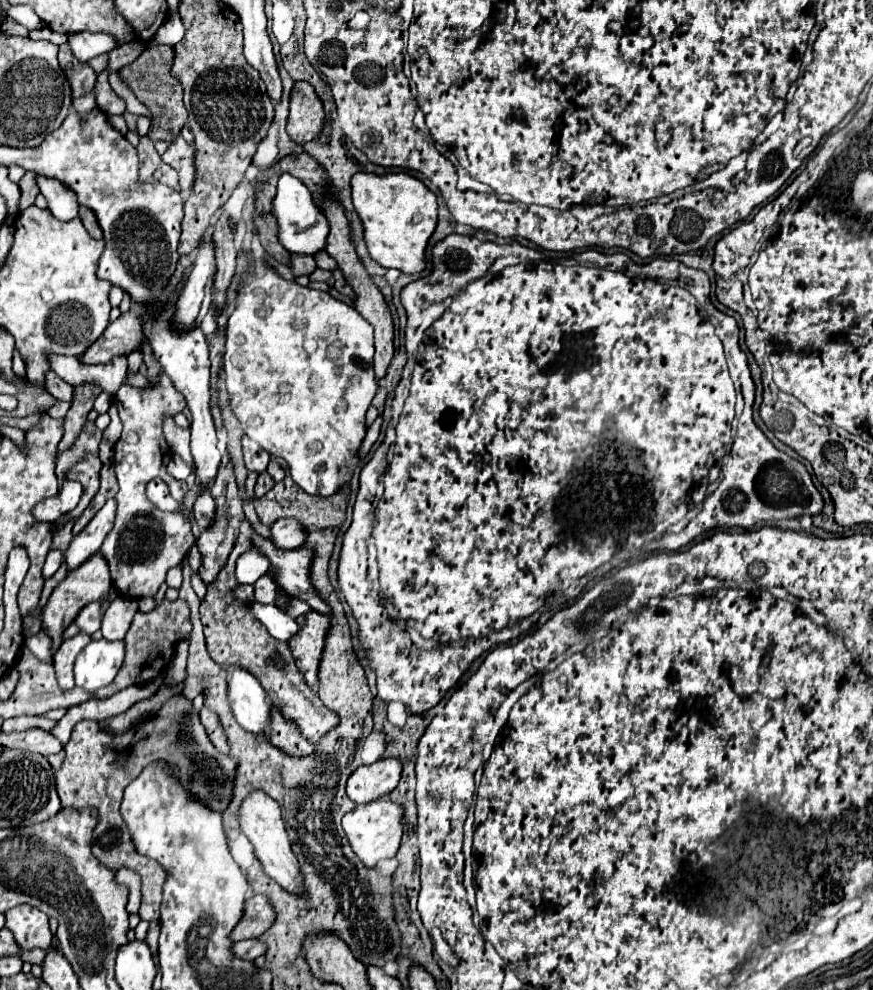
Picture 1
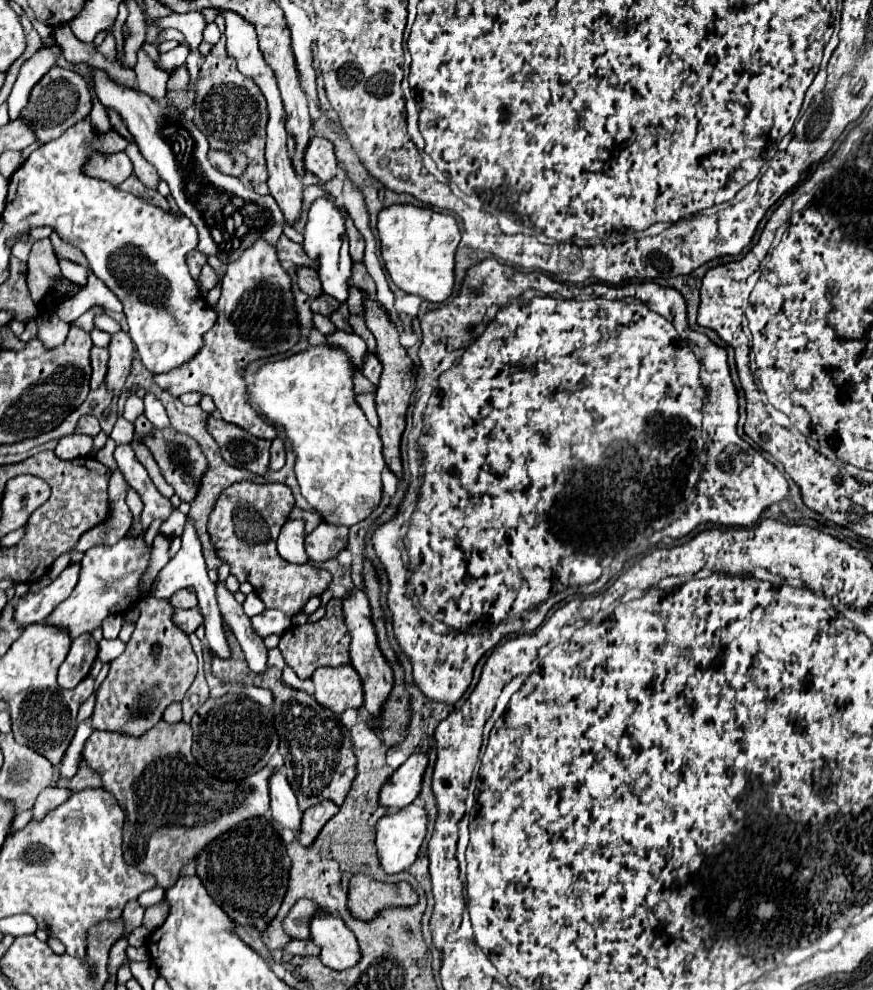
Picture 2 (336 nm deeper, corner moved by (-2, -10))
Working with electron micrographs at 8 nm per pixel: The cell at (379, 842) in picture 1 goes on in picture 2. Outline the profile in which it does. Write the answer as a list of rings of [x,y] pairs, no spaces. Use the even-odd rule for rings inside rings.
[[[411,804],[407,808],[401,808],[395,814],[387,814],[377,822],[377,852],[379,852],[379,862],[387,874],[399,874],[407,870],[415,858],[417,852],[425,840],[427,834],[427,812],[423,806]]]

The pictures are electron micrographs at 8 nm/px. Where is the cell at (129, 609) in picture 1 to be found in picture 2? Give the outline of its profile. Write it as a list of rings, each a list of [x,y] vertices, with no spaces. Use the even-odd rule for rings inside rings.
[[[115,638],[115,640],[101,640],[97,658],[105,664],[105,662],[115,660],[119,654],[123,654],[123,650],[125,650],[125,644],[119,638]]]

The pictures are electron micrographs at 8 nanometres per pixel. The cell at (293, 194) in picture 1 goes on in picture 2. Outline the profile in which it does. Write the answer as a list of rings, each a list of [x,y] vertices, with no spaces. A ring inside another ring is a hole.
[[[319,198],[315,200],[315,204],[309,210],[309,220],[305,224],[305,242],[303,248],[307,252],[309,258],[319,260],[319,278],[323,284],[323,292],[333,296],[337,302],[345,302],[349,296],[349,276],[351,276],[351,264],[347,264],[347,270],[341,272],[339,266],[339,250],[343,244],[343,236],[345,236],[345,216],[341,212],[341,208],[327,200],[327,198]]]

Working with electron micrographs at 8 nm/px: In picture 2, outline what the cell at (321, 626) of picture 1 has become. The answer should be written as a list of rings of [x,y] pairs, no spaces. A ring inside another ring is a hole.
[[[353,666],[319,668],[313,674],[315,700],[331,708],[335,714],[343,714],[347,708],[359,710],[363,706],[363,686]]]

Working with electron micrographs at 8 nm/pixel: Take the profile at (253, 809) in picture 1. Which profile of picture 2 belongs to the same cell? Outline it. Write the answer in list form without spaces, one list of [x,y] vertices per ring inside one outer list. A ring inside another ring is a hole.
[[[321,912],[311,920],[311,940],[321,948],[321,962],[337,972],[361,960],[357,938],[335,914]]]

